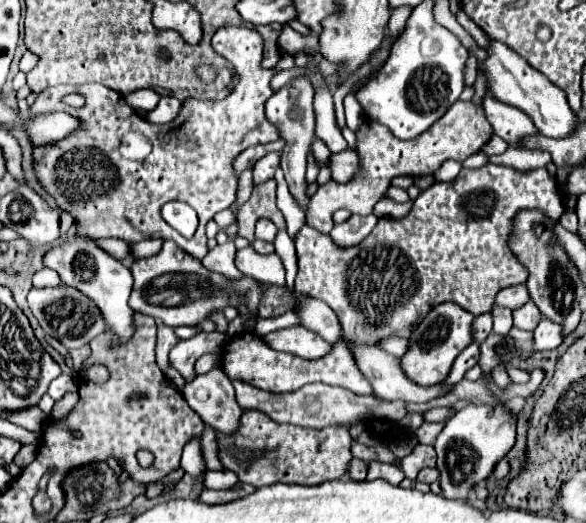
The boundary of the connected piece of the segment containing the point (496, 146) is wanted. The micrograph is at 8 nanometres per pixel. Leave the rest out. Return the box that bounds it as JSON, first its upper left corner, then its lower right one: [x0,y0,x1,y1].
[482,135,508,157]

